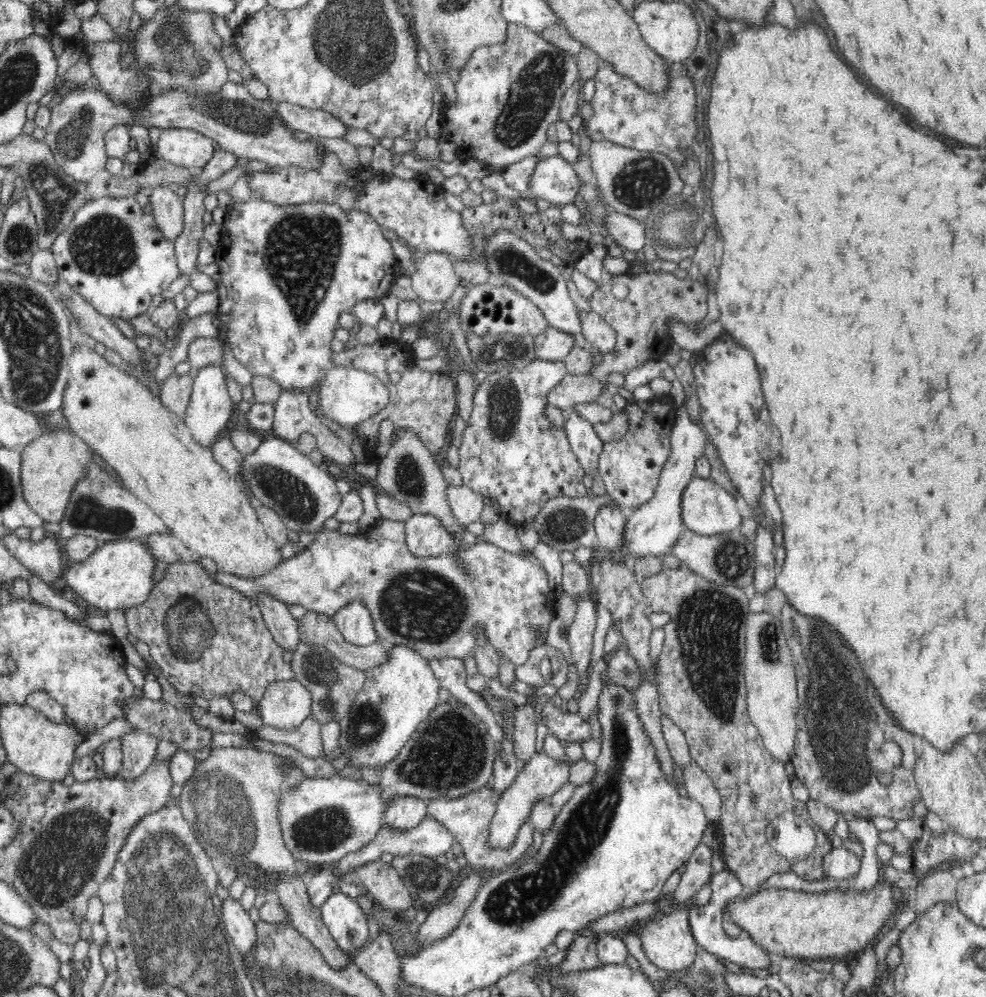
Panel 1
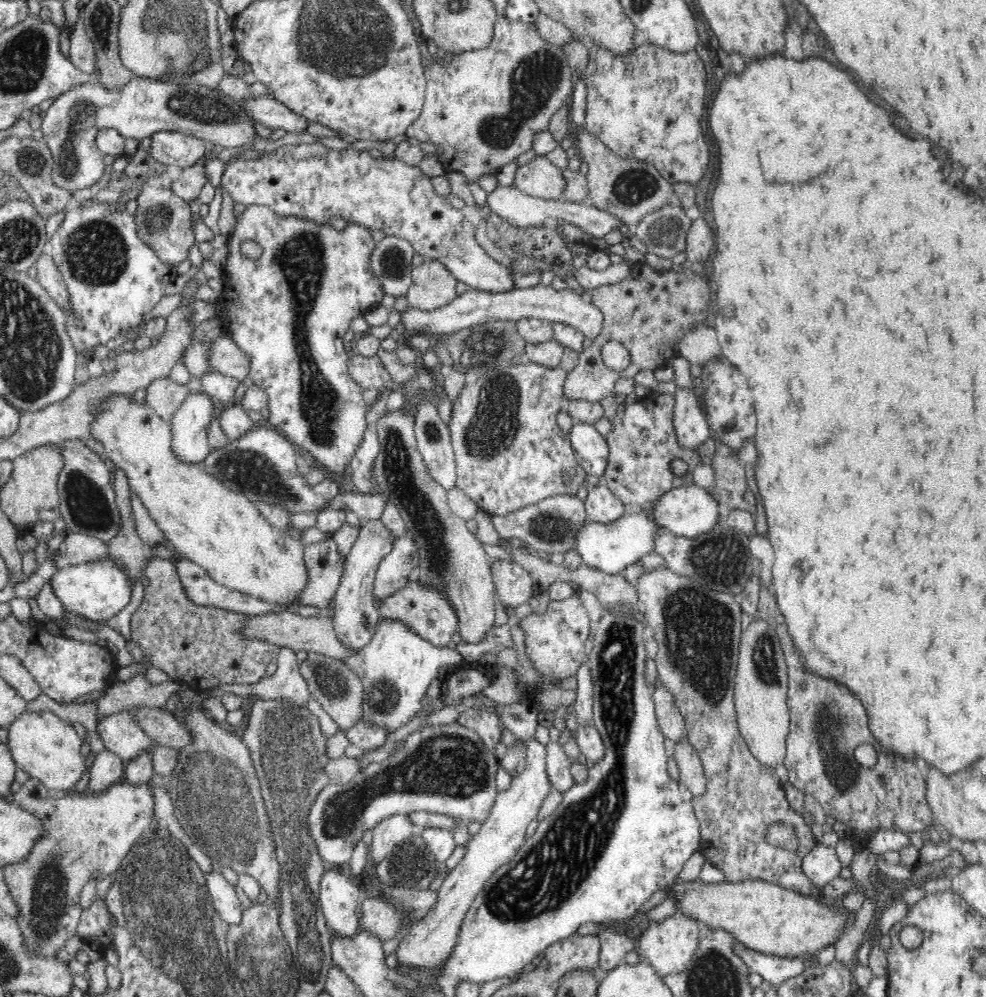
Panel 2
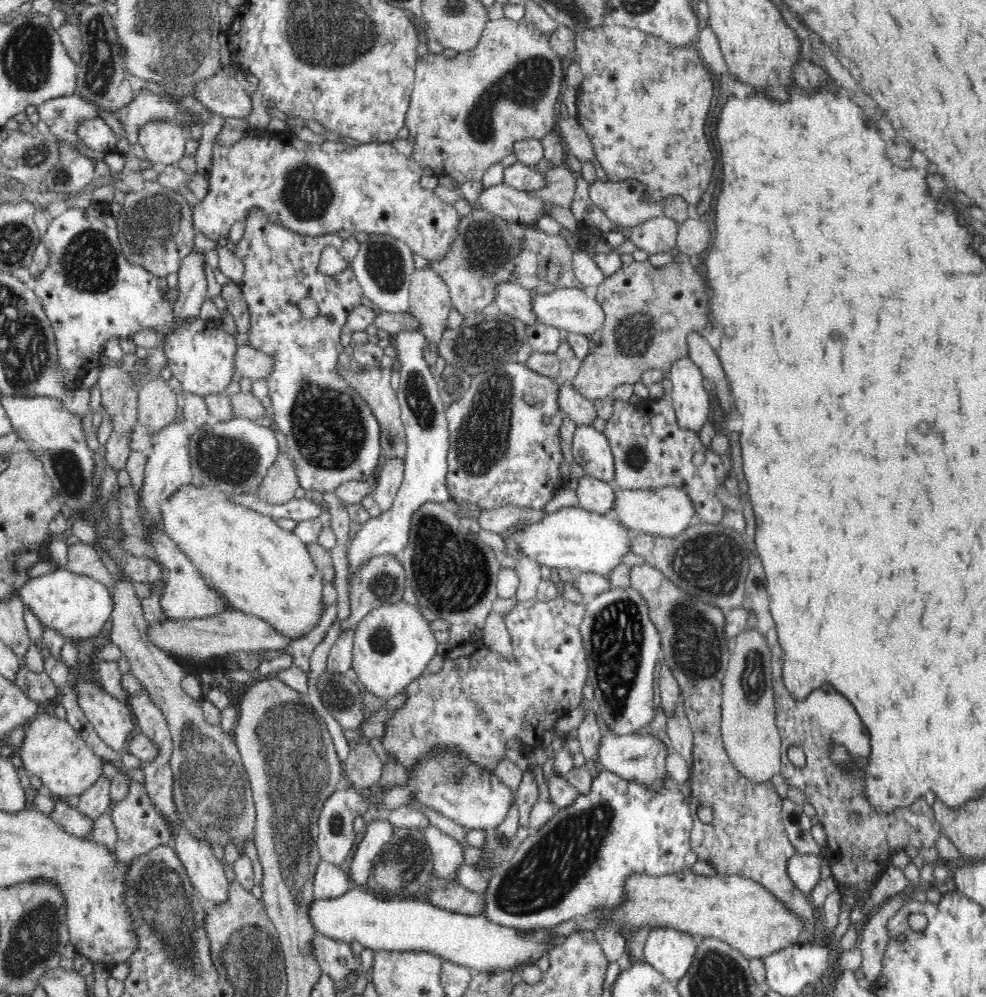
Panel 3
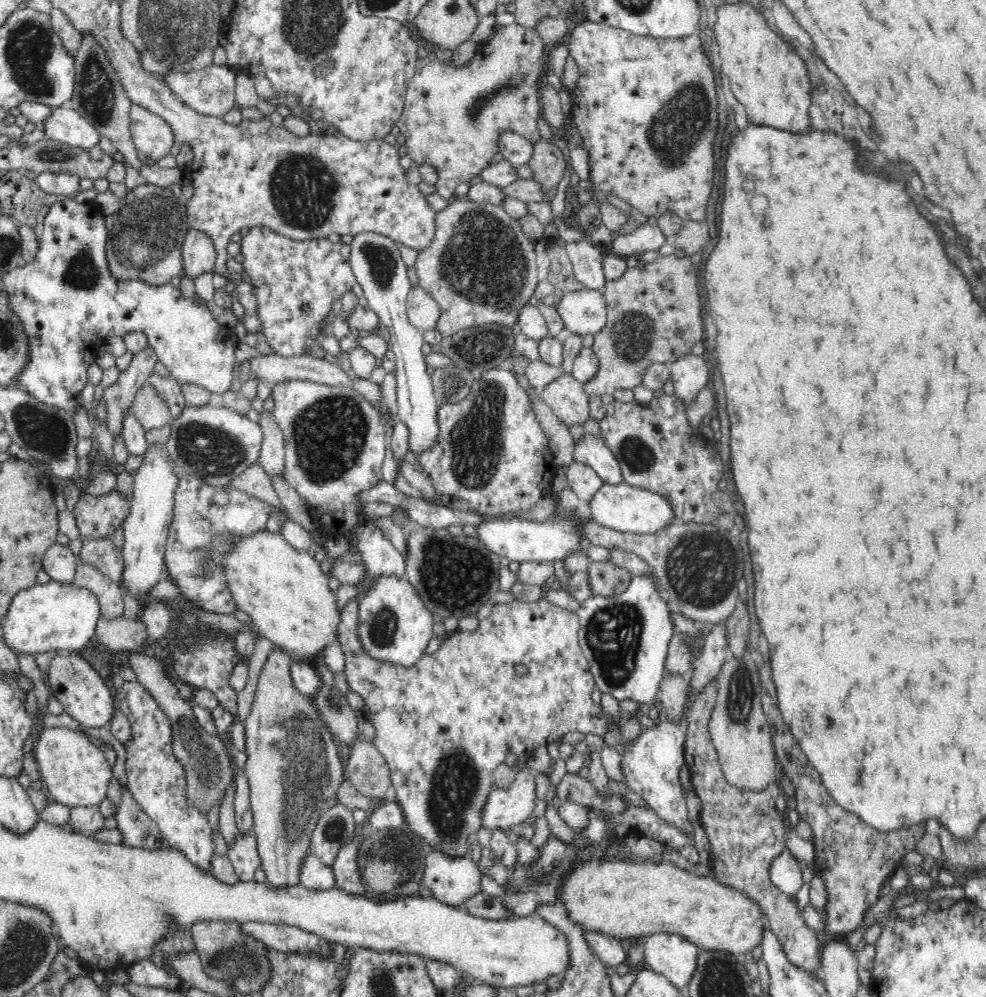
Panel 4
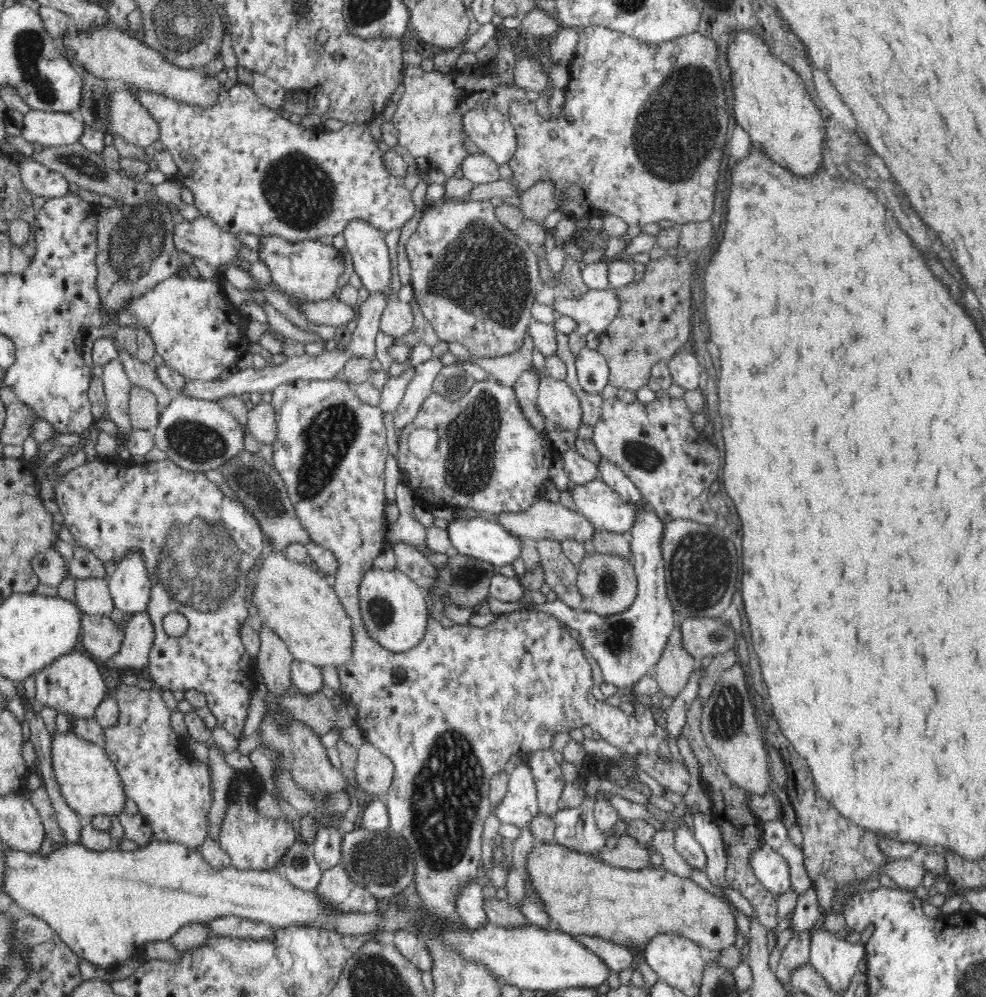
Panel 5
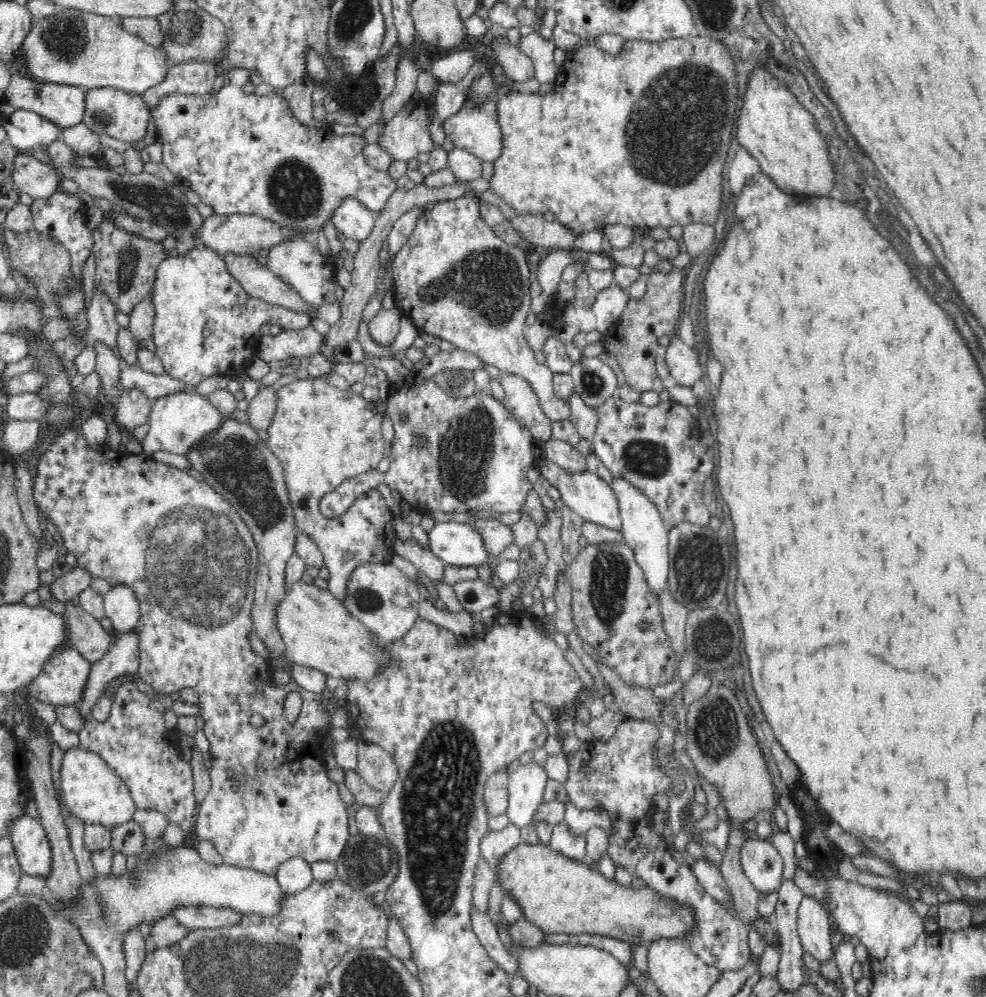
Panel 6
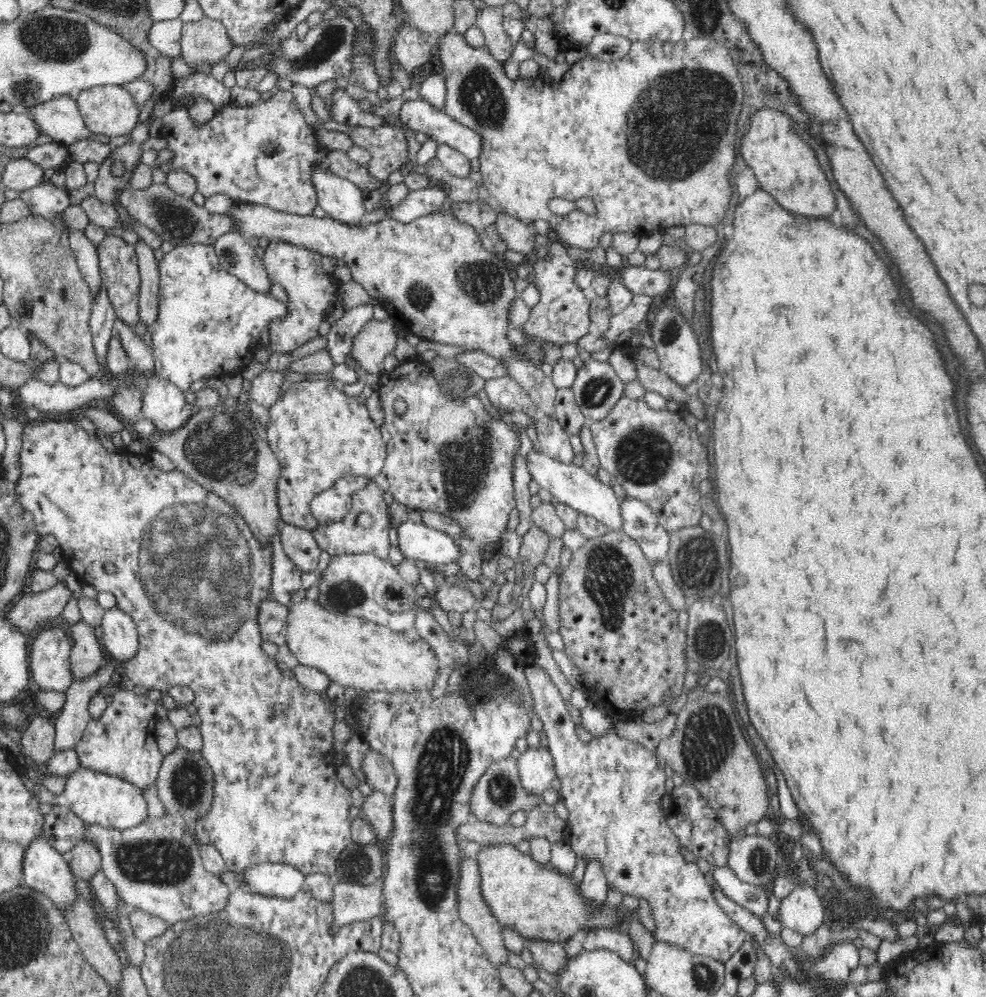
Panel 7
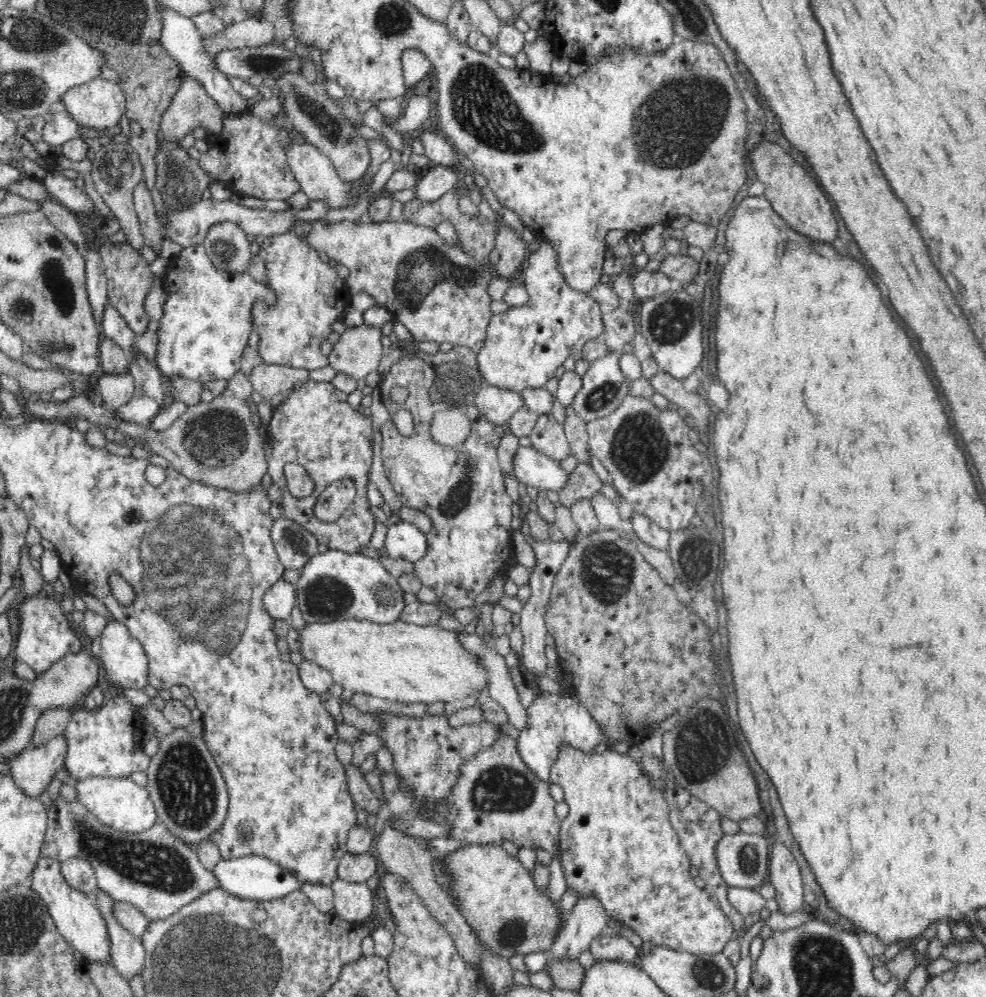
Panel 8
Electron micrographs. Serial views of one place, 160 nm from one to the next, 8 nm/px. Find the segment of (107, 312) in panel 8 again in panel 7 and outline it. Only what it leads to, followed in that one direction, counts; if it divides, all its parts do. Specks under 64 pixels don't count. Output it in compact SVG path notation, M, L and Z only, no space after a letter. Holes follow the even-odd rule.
M116 318L114 320L114 333L126 349L131 369L139 373L153 373L154 357L152 349L134 332L133 327Z

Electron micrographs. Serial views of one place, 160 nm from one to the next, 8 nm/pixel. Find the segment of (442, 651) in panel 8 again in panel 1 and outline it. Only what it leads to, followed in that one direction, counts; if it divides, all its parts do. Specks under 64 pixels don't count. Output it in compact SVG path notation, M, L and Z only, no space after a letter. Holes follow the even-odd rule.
M73 347L67 363L69 366L70 378L68 378L68 386L64 389L62 406L60 408L63 412L63 418L68 422L70 431L82 438L93 452L98 453L100 458L105 460L108 466L114 468L114 472L121 478L121 485L132 494L136 495L138 499L142 499L144 504L148 505L148 507L168 525L170 534L178 537L189 549L192 549L196 554L207 559L209 563L216 564L216 567L220 567L222 574L236 575L237 578L244 578L245 580L255 580L268 574L268 572L274 572L274 570L276 570L276 565L282 562L282 548L277 546L274 540L268 538L268 535L265 533L257 517L255 506L245 495L246 492L242 490L238 481L231 477L228 471L224 470L222 465L216 462L211 447L204 447L196 442L196 439L194 439L190 431L188 431L188 427L184 426L183 419L176 415L176 413L172 413L172 411L168 410L168 407L164 406L164 403L160 401L160 397L154 397L152 393L150 393L150 389L142 385L138 381L138 378L127 370L124 364L112 365L106 360L104 355L98 354L98 352L89 347L79 349Z

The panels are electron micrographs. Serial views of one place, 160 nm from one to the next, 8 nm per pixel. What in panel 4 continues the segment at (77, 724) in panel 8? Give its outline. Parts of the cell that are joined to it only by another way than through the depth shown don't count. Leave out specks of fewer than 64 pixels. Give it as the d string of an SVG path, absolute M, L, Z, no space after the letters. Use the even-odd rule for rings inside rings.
M125 682L113 696L118 708L132 727L132 738L122 744L126 750L126 786L142 810L156 823L165 846L176 848L202 872L212 869L215 856L213 830L206 814L187 801L185 770L176 758L172 746L172 723L158 707L152 695L138 682Z

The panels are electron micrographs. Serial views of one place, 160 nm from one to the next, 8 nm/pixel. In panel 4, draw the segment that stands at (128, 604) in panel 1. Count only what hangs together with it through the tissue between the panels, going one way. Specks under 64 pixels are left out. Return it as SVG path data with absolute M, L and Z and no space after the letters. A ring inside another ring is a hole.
M73 582L37 583L20 590L12 600L8 613L1 620L3 640L16 656L37 656L49 651L73 654L94 643L100 618L99 599L90 590L79 588Z

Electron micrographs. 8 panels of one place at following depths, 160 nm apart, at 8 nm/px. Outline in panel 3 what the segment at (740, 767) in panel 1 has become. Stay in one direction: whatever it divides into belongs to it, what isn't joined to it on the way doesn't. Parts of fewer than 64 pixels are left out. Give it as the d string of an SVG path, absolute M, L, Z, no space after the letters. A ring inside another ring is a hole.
M648 562L631 568L630 583L648 603L650 621L660 635L662 656L679 684L684 711L693 731L689 801L693 818L691 850L697 859L710 864L716 875L742 875L766 887L804 921L801 943L818 943L818 923L810 897L802 893L786 873L788 860L797 851L784 828L780 796L770 780L758 783L744 779L728 757L720 736L722 682L731 658L731 646L724 632L726 612L712 604L699 604L697 598L673 585ZM702 804L713 810L710 823L702 823L696 816L696 809Z

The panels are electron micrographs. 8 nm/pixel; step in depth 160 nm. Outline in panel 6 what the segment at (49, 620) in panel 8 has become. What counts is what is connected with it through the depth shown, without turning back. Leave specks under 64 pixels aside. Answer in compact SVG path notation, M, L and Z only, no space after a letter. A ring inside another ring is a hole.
M71 646L60 648L57 652L44 664L42 672L29 682L30 696L56 706L71 706L80 704L82 694L84 694L84 686L90 676L90 661L80 655L80 652Z

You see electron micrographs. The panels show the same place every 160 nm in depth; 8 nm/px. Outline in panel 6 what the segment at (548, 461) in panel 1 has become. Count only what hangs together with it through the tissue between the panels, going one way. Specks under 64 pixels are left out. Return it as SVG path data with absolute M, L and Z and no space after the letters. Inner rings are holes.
M411 375L410 378L406 378L401 384L392 384L390 396L387 399L387 412L391 418L395 434L393 441L389 445L388 454L386 455L390 462L388 471L379 473L374 470L368 473L368 476L374 478L376 486L384 482L391 490L398 490L401 498L406 500L413 508L418 508L422 511L442 510L442 512L462 512L464 510L474 509L487 510L488 514L492 515L522 511L526 496L533 489L533 483L528 479L526 472L532 464L536 463L534 452L532 451L532 447L536 446L536 439L526 428L526 425L516 416L510 414L506 407L504 407L502 401L494 398L489 390L476 390L468 398L456 398L439 388L432 379L425 381L422 385L418 385L414 376Z

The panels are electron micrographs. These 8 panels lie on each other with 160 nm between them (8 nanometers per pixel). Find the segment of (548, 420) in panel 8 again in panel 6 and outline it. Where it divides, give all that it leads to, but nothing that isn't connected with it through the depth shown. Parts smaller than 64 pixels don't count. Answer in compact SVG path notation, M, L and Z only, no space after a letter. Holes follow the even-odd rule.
M551 437L542 443L545 459L558 466L561 466L567 472L584 472L587 470L585 458L580 455L578 449L566 441L556 440Z

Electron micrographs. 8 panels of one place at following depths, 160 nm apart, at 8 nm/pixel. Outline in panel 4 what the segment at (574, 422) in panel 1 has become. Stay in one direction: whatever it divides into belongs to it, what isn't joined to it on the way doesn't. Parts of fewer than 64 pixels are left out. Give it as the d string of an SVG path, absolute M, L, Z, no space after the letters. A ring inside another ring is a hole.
M584 433L584 437L574 447L574 461L593 468L604 483L617 485L622 482L618 461L600 435Z

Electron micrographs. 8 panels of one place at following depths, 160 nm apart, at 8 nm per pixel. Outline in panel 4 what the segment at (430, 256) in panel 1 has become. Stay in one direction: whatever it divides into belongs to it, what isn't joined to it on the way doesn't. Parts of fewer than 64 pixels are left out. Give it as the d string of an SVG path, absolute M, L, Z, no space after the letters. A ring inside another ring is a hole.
M418 284L411 288L406 298L406 315L408 323L422 332L436 327L440 316L440 305L434 302L432 295Z

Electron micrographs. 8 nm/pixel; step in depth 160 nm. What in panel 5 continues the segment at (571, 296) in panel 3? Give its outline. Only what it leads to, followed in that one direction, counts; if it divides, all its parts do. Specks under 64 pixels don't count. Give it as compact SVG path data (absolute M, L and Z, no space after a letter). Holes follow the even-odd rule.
M610 287L600 291L588 289L577 299L564 299L558 294L553 308L556 314L570 316L579 323L586 322L590 330L600 335L616 318L619 300Z

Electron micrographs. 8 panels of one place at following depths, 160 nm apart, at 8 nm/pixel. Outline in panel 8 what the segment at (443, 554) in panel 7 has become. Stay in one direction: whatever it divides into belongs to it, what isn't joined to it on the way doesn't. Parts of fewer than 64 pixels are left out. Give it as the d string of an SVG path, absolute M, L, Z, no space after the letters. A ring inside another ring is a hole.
M400 520L398 523L388 525L384 547L390 557L403 558L414 563L426 556L428 539L426 533L420 531L414 524Z

